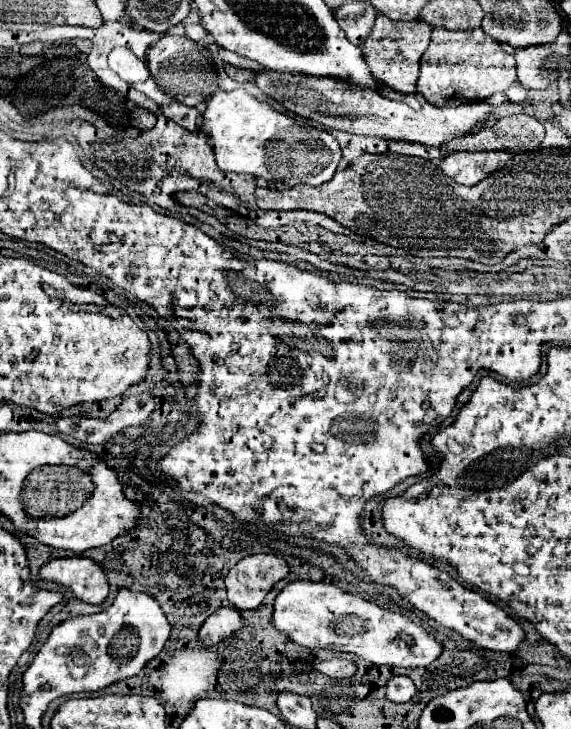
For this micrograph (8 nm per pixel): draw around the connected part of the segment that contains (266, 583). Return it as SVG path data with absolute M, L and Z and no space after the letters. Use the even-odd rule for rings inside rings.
M275 554L247 556L237 562L225 578L229 602L239 610L253 610L287 574L289 564Z

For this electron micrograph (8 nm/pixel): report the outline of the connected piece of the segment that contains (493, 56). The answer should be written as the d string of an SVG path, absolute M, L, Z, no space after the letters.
M433 28L431 44L421 58L419 92L429 104L459 106L467 102L487 100L497 92L505 92L517 78L517 64L513 50L497 44L495 38L481 28L475 30L447 30Z

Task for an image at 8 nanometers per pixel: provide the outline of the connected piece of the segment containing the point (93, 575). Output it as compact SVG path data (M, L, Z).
M85 556L51 560L41 568L41 578L65 586L75 598L89 604L101 604L109 596L107 574Z

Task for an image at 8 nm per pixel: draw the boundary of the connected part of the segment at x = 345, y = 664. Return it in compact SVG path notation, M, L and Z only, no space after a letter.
M333 657L314 664L314 668L335 679L351 678L356 672L356 664L351 660L341 657Z

